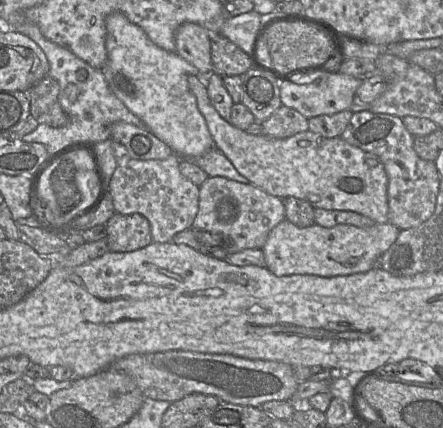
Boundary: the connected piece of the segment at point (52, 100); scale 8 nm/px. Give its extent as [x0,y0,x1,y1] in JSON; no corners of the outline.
[27,76,69,128]

